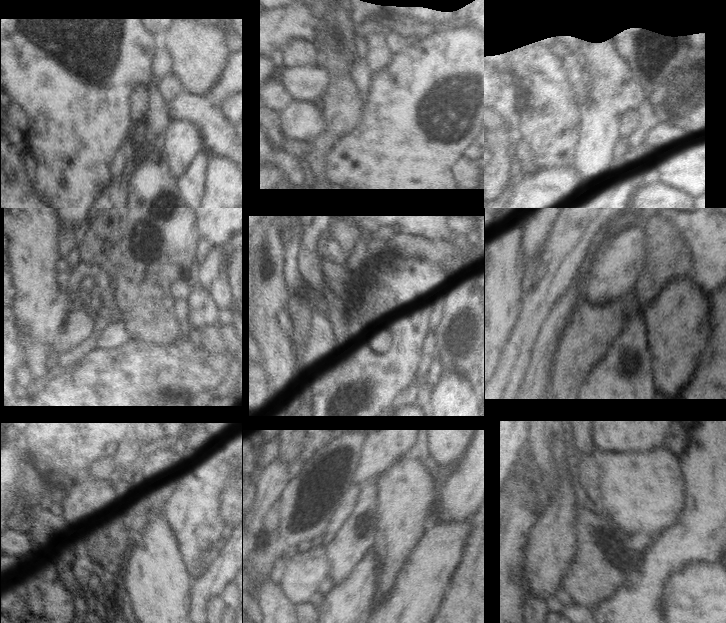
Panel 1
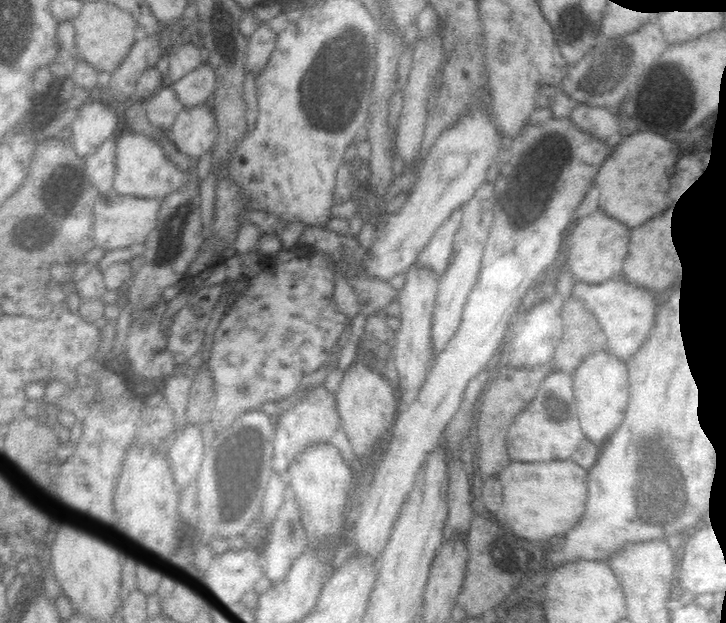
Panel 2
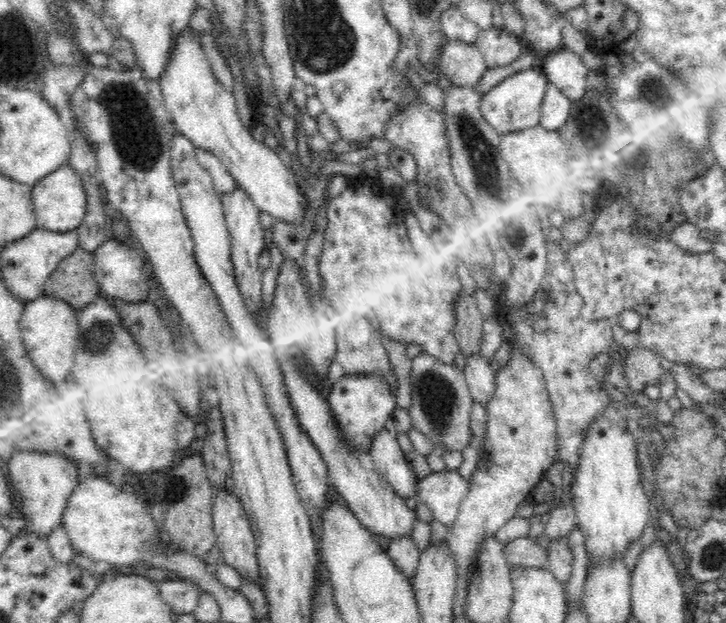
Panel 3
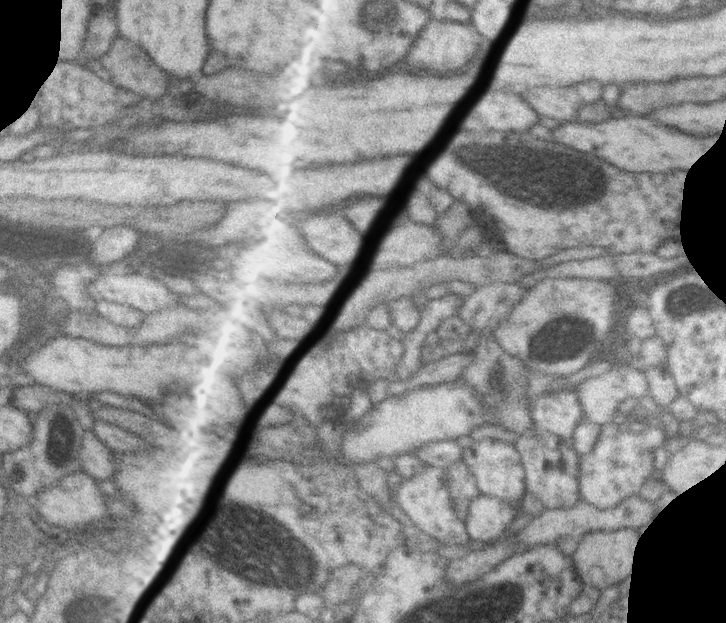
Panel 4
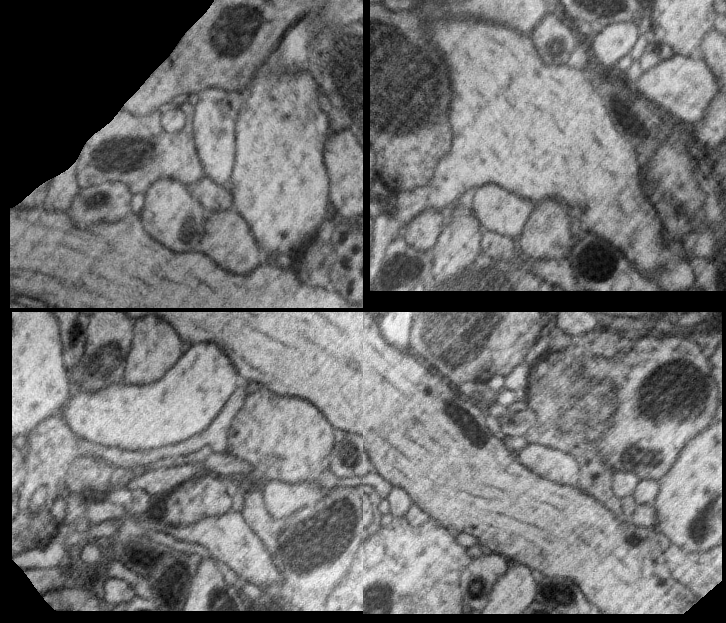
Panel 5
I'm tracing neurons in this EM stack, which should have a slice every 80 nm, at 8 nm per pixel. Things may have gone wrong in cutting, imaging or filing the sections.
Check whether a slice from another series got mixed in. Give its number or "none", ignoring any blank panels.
5

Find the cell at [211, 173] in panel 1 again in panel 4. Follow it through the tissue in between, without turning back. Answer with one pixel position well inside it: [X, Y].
[496, 467]

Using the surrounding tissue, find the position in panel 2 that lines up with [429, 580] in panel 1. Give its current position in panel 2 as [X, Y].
[353, 601]

